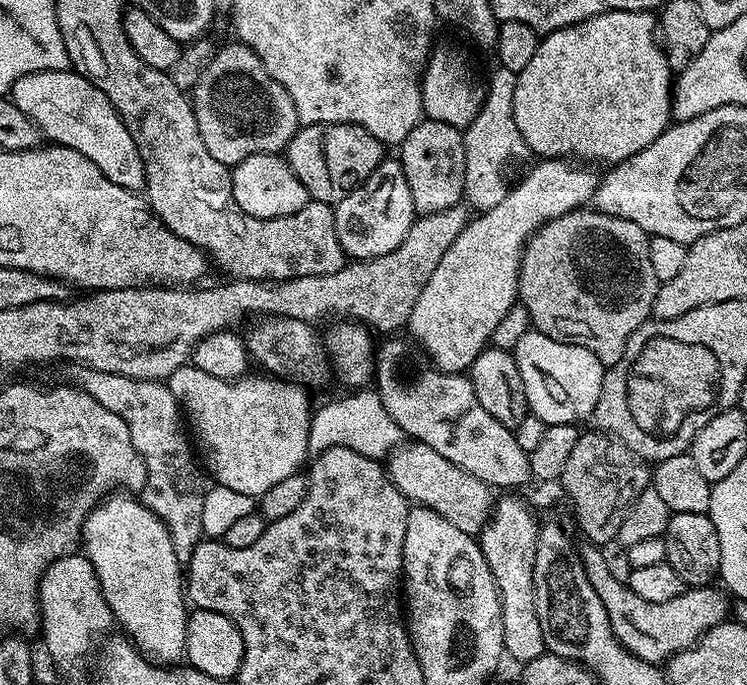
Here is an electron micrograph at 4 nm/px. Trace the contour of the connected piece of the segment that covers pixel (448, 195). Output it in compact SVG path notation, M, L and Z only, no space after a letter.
M427 118L406 134L398 146L398 159L406 174L406 186L410 186L410 198L414 198L417 216L438 214L440 210L450 210L450 206L461 203L466 182L466 150L464 133L446 122Z

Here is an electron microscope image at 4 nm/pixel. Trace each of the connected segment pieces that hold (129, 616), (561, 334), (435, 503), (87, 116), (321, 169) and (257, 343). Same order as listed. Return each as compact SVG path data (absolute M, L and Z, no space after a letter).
M109 494L84 519L82 552L94 566L100 589L112 611L113 621L119 627L120 624L124 627L123 635L149 660L161 666L172 666L183 661L190 608L186 603L186 580L182 575L182 562L174 554L168 527L135 495Z
M588 206L577 208L575 212L567 212L562 214L562 218L554 218L543 224L524 245L524 257L520 263L520 295L518 300L519 303L526 306L532 319L532 328L558 342L566 342L590 350L590 354L594 354L598 358L598 362L602 362L605 366L618 362L618 358L622 358L622 354L626 350L626 342L630 342L630 334L634 334L634 330L638 330L638 326L645 324L652 316L654 298L661 286L660 279L654 274L650 263L649 239L648 233L642 230L642 226L638 226L626 218L614 218L605 212L597 212Z
M415 442L405 443L396 448L387 457L388 476L396 489L413 505L434 510L446 522L458 526L466 534L479 537L481 528L488 523L494 503L493 489L483 484L474 474L454 466L438 450L430 450L430 446Z
M75 70L31 72L13 82L10 99L39 126L47 139L48 136L52 139L49 141L53 145L78 150L78 154L90 158L110 182L118 182L118 186L126 190L140 192L143 189L142 158L138 158L138 146L134 146L134 138L130 138L130 130L126 130L122 118L112 109L110 98L84 76Z
M305 124L286 149L290 170L306 186L309 197L333 206L364 185L385 156L385 145L361 124Z
M285 316L260 318L253 324L256 325L246 332L248 354L255 363L257 360L264 367L261 369L265 373L305 386L320 384L330 376L328 353L313 325Z

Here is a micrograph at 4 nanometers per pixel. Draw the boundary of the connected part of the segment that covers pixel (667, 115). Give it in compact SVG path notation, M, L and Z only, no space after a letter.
M603 12L594 18L586 18L577 24L566 26L562 30L547 33L541 39L538 50L534 50L534 58L530 58L526 70L516 73L514 86L514 122L518 122L518 130L526 142L529 153L536 158L575 158L580 162L597 160L603 166L620 164L626 158L646 150L654 138L665 132L673 119L672 94L674 91L674 73L664 49L658 43L658 20L652 12Z

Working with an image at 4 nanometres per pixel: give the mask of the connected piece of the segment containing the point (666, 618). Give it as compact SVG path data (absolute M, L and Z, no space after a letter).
M584 542L579 545L578 551L584 563L586 578L590 578L594 594L602 598L602 606L606 606L610 626L620 639L620 645L647 664L663 665L691 644L697 644L711 628L729 619L730 600L719 587L689 587L678 598L670 598L670 602L646 602L638 598L638 594L634 594L625 581L610 574L601 545Z

